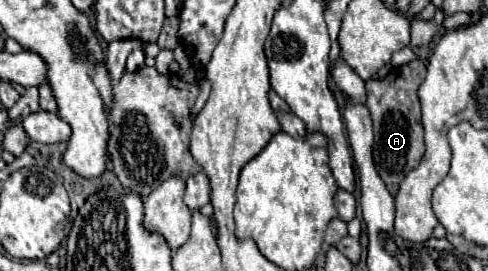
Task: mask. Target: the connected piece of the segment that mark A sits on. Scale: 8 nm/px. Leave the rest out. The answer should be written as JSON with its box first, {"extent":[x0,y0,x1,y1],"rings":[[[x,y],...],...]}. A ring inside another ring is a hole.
{"extent":[367,59,427,195],"rings":[[[413,59],[403,67],[395,67],[389,71],[385,79],[371,79],[367,83],[367,107],[373,117],[375,145],[373,145],[373,161],[379,177],[385,181],[391,195],[397,193],[397,187],[405,173],[417,167],[425,153],[423,145],[423,125],[421,125],[421,101],[417,95],[419,85],[425,79],[427,65],[421,59]]]}

